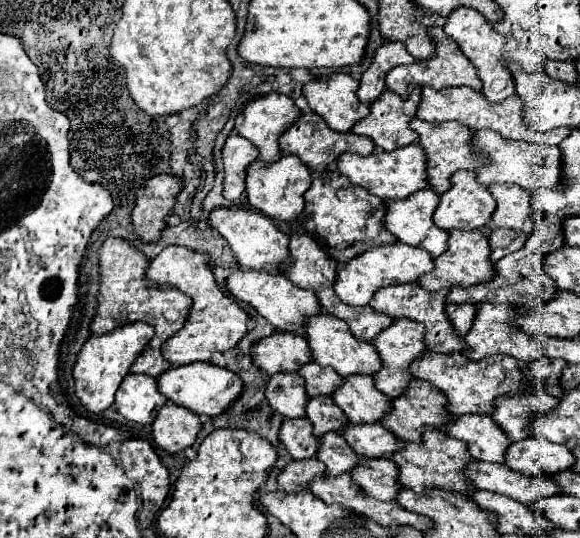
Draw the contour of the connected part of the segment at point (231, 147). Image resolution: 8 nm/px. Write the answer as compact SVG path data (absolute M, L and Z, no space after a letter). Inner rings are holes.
M231 133L223 147L223 165L225 165L225 189L223 197L237 201L245 191L245 171L249 163L257 161L257 147L251 141L243 139L237 133Z

